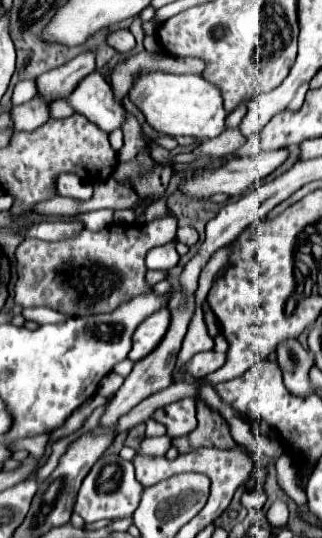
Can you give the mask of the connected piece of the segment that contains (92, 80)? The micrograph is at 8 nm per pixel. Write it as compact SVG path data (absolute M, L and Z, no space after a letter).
M98 70L80 80L66 102L74 108L74 112L86 116L106 132L120 128L124 122L124 108L114 100L110 84Z

